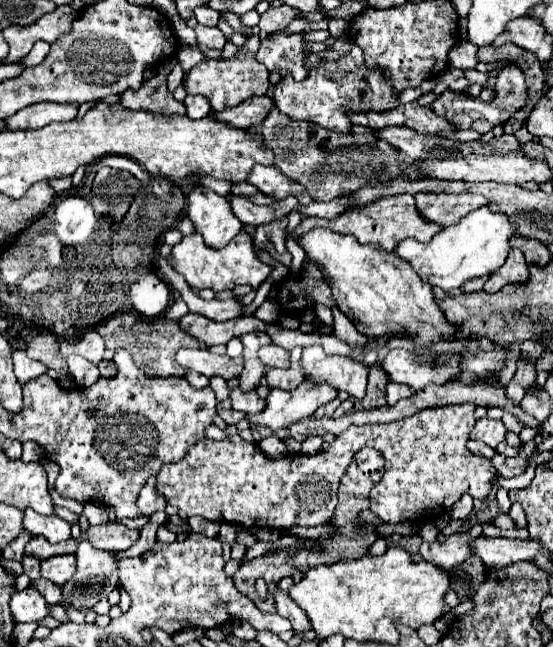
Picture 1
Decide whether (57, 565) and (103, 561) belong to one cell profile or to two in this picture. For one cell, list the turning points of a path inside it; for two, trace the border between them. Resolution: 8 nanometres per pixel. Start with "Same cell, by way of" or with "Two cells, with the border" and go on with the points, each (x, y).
Two cells, with the border (62, 586), (68, 580), (70, 580), (70, 578), (74, 576), (74, 574), (76, 573), (77, 558), (75, 554)

